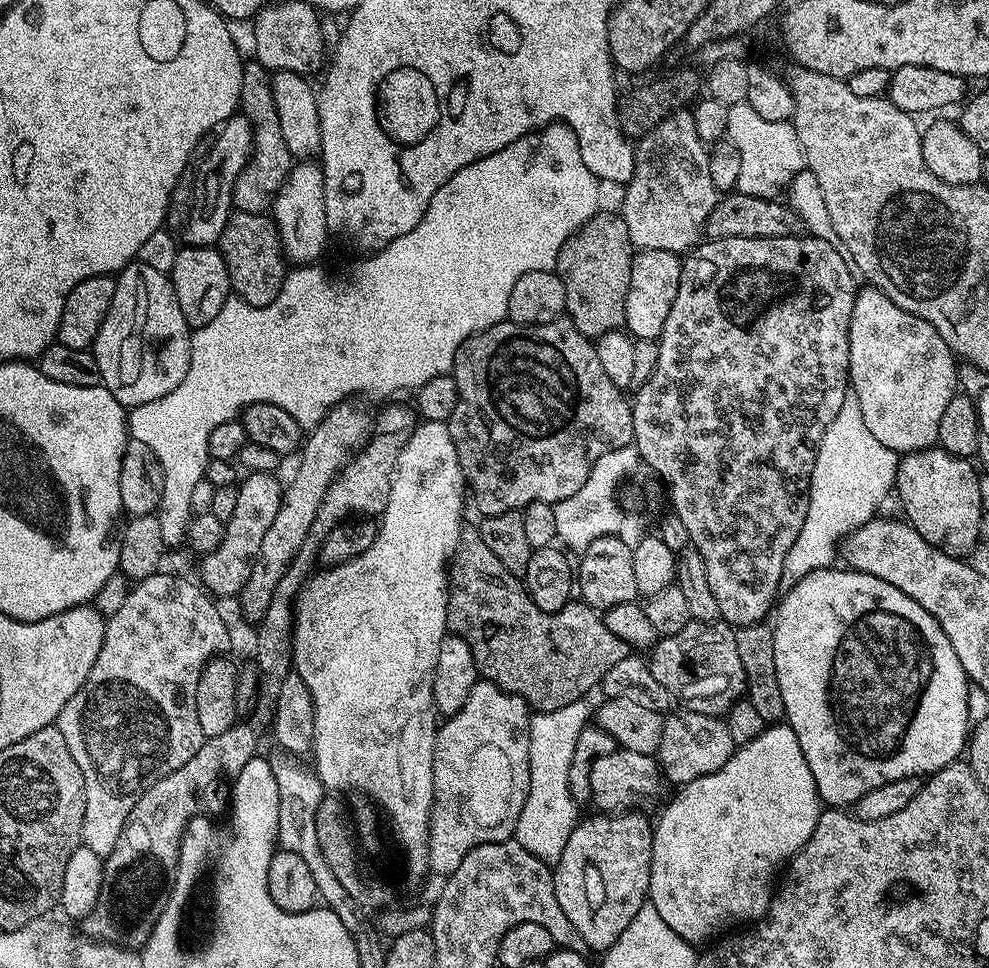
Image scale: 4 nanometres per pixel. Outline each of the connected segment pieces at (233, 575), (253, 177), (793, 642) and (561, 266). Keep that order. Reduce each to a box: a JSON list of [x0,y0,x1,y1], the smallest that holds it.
[[199,472,282,597],[232,58,294,213],[771,566,970,806],[555,210,634,338]]

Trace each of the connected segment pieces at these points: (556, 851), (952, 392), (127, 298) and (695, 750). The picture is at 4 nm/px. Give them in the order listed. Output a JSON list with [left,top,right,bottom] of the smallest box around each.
[[514,699,593,866],[848,286,958,454],[90,262,192,410],[656,708,736,786]]

